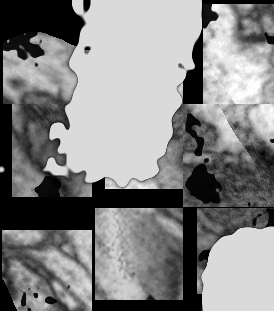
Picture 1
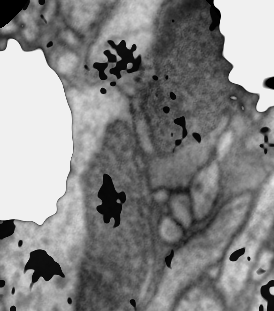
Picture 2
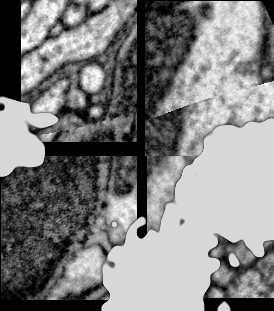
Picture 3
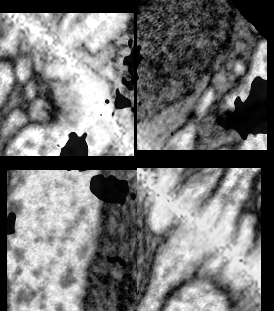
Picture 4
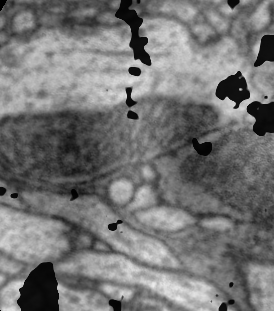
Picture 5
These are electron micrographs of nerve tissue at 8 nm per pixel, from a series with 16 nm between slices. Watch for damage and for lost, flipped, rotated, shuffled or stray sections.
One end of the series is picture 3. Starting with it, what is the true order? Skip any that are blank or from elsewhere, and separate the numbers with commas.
3, 5, 1, 2, 4

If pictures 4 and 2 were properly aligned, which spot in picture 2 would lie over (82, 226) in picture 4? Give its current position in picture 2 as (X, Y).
(70, 230)

